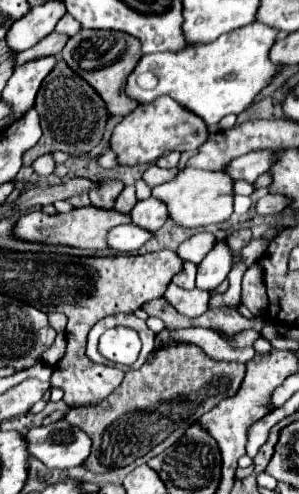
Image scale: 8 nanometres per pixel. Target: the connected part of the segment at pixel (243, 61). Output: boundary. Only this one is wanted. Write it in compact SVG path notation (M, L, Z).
M252 22L244 28L222 34L208 44L188 44L176 54L148 54L142 56L136 70L128 76L126 92L140 104L152 102L154 98L168 94L178 104L198 114L208 126L218 124L228 114L240 114L254 98L266 88L282 68L270 62L268 50L278 38L278 30Z

